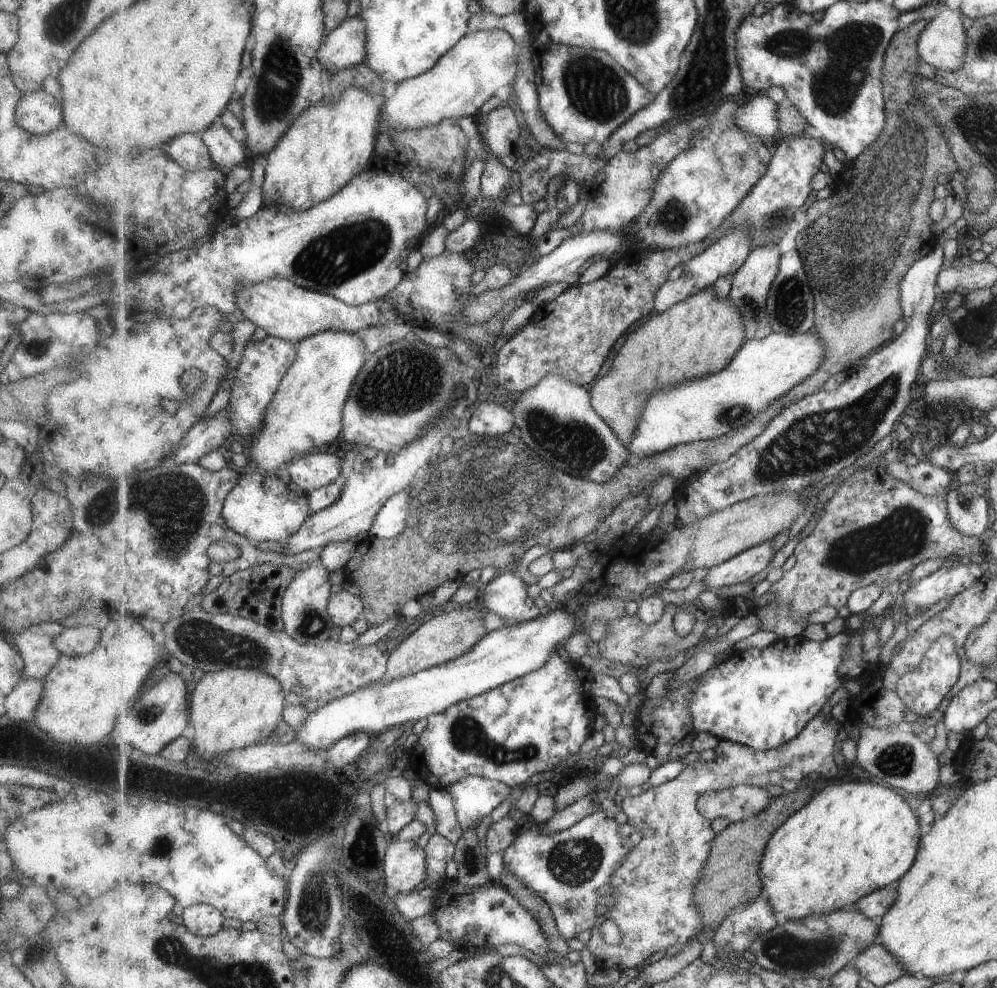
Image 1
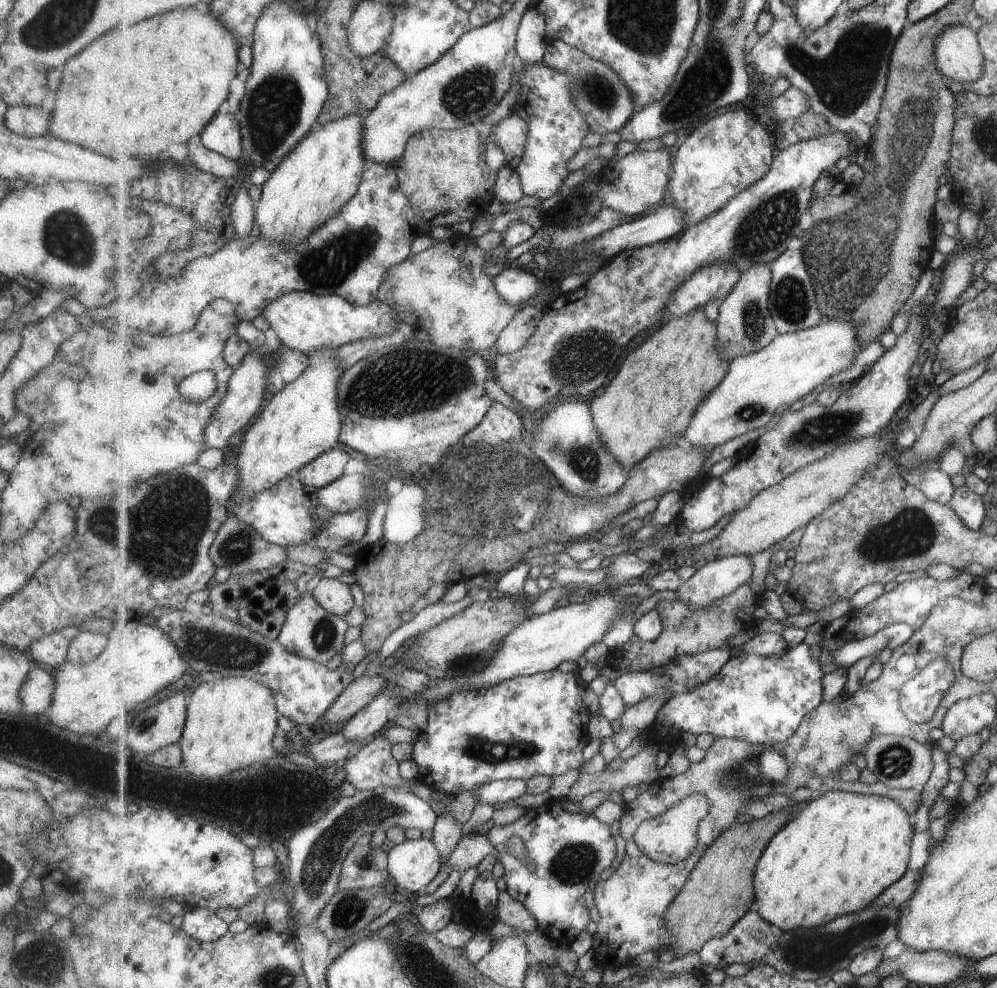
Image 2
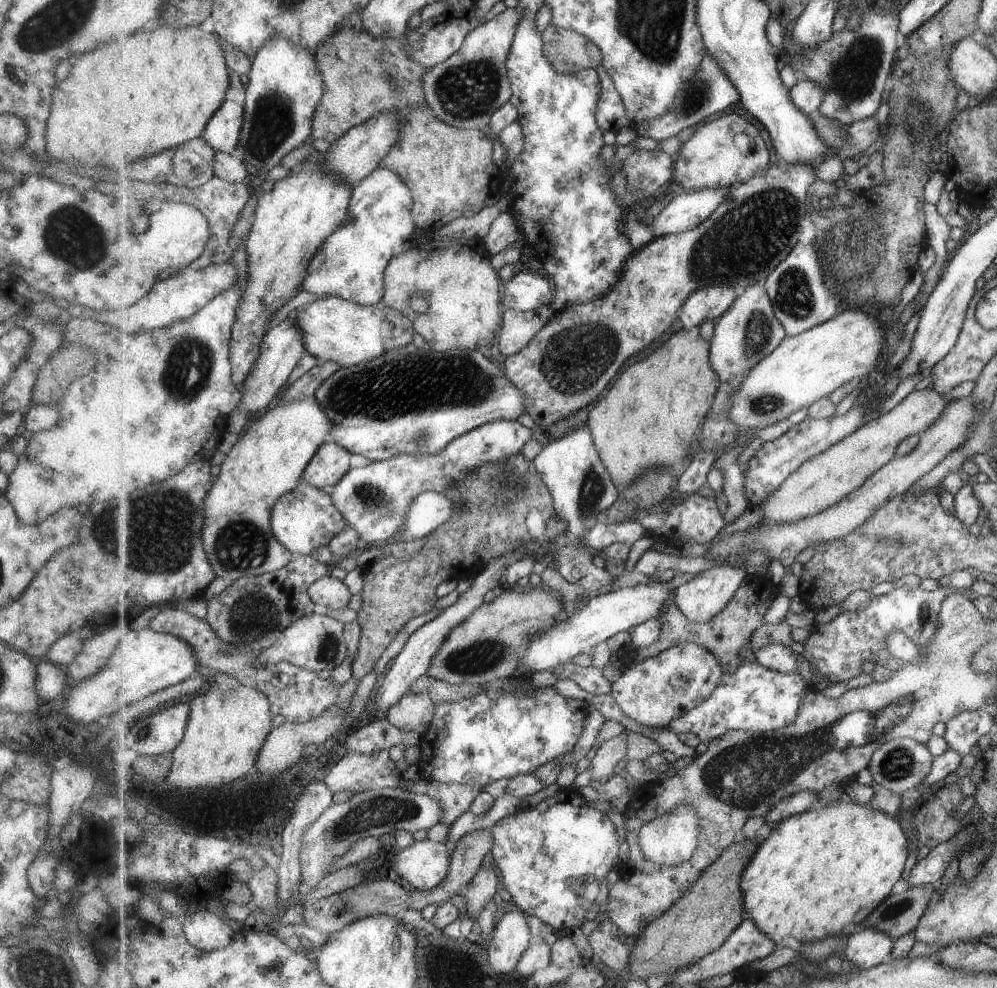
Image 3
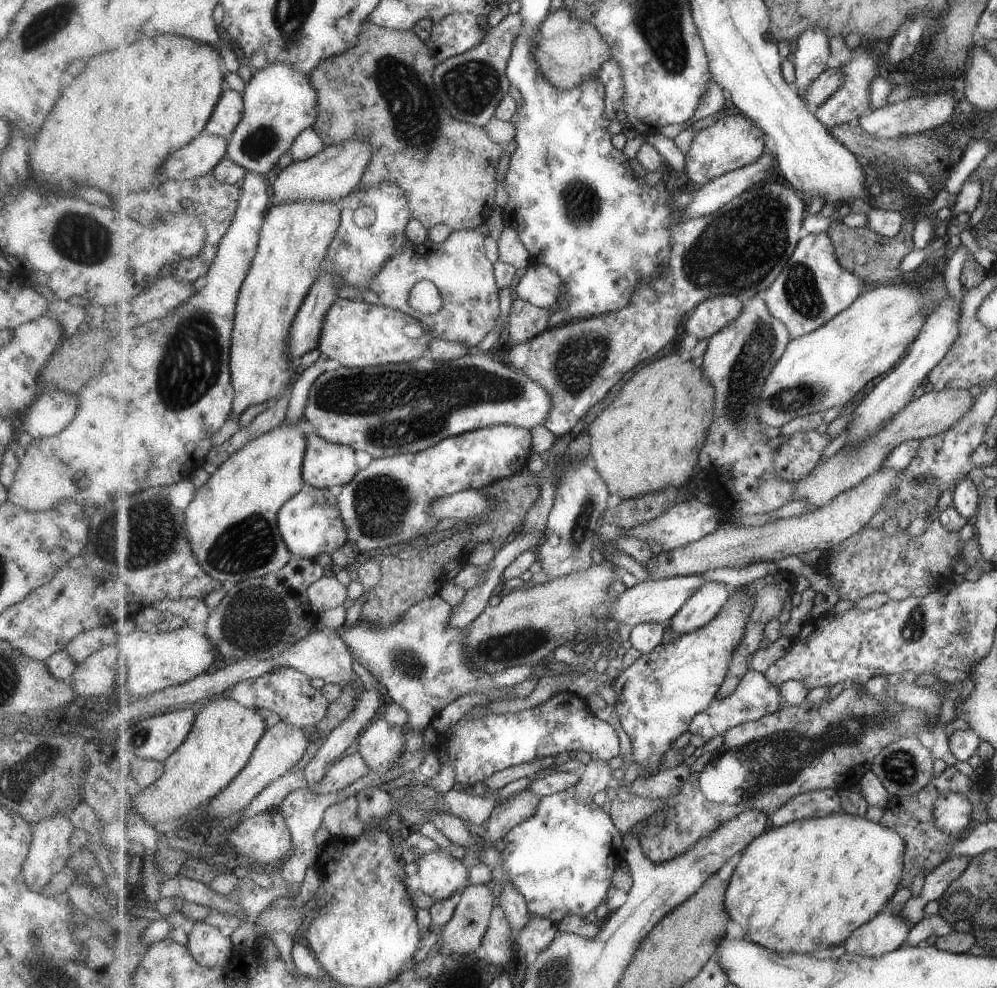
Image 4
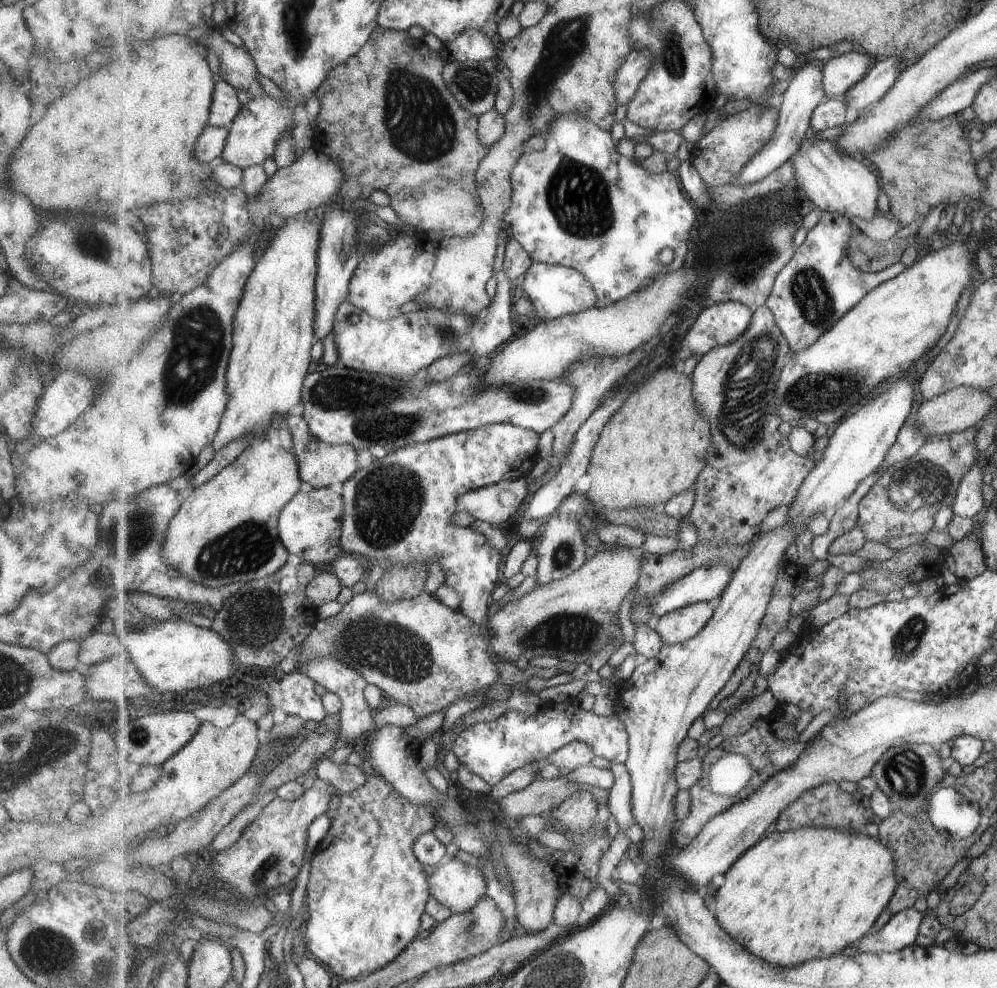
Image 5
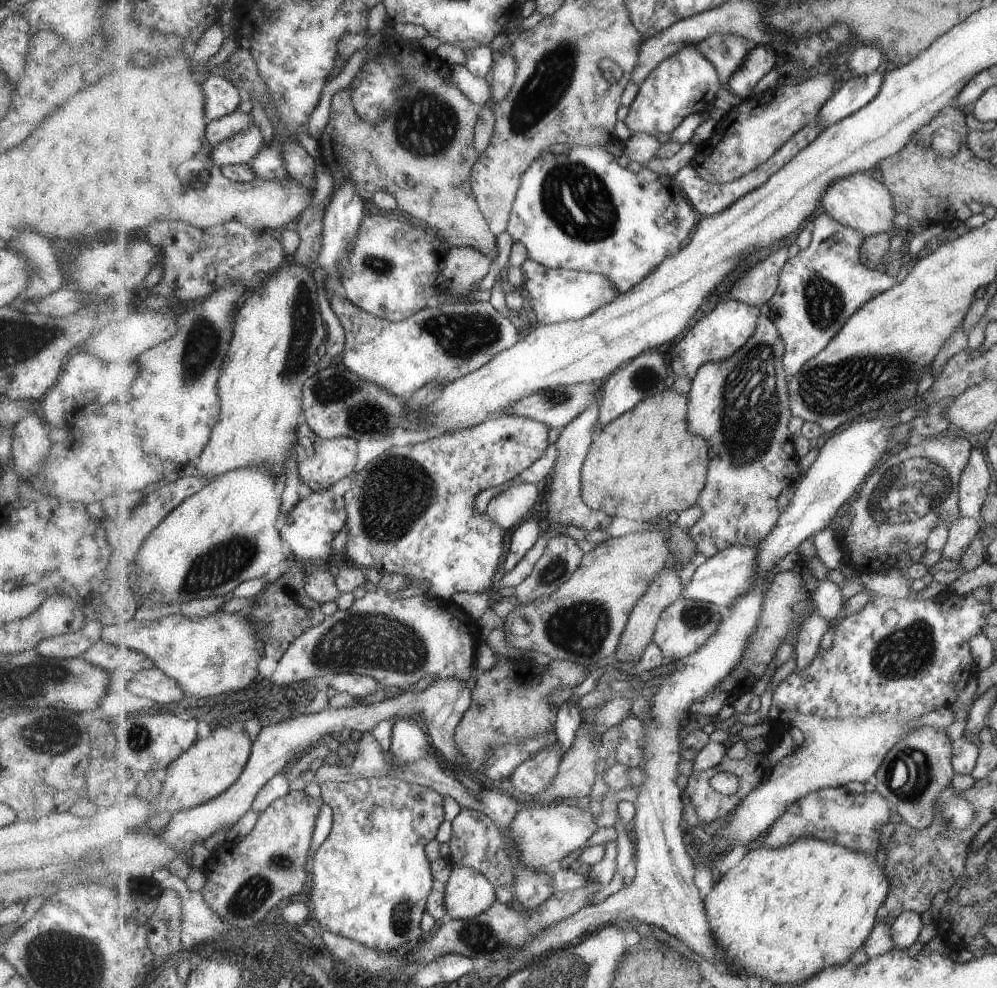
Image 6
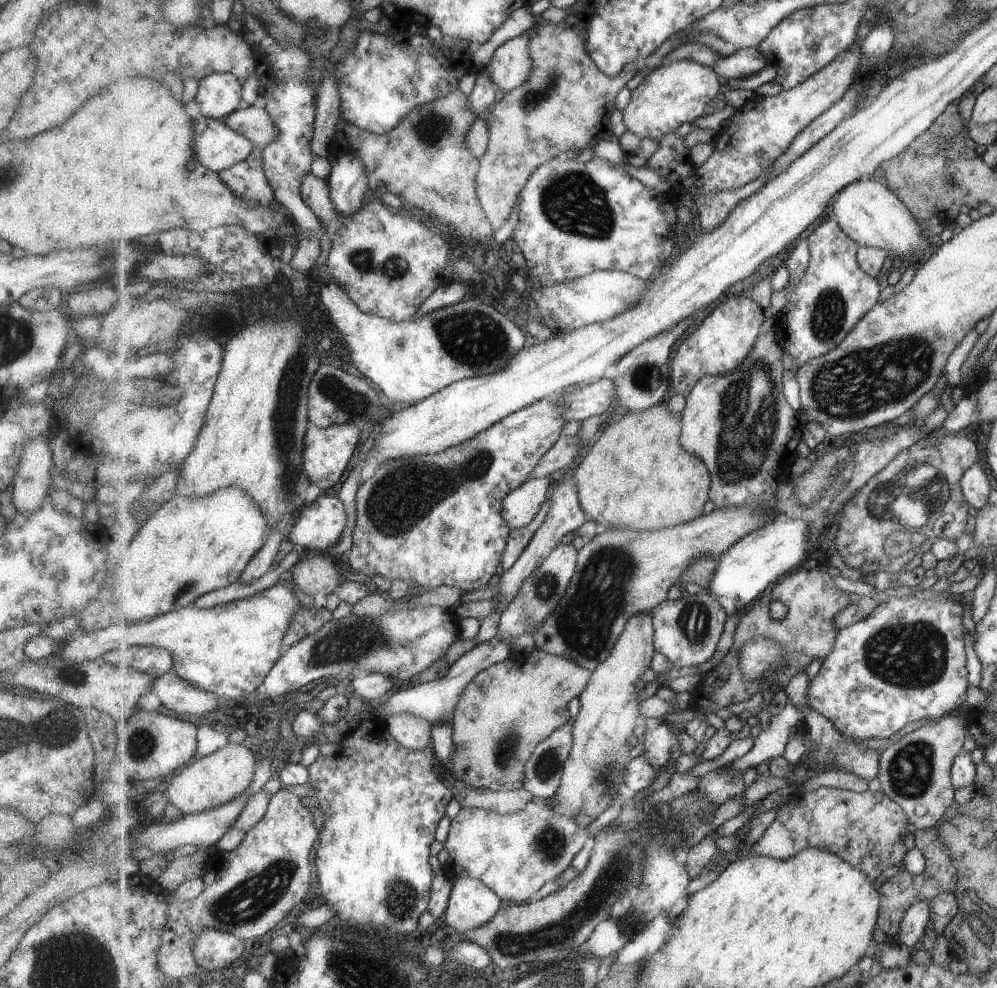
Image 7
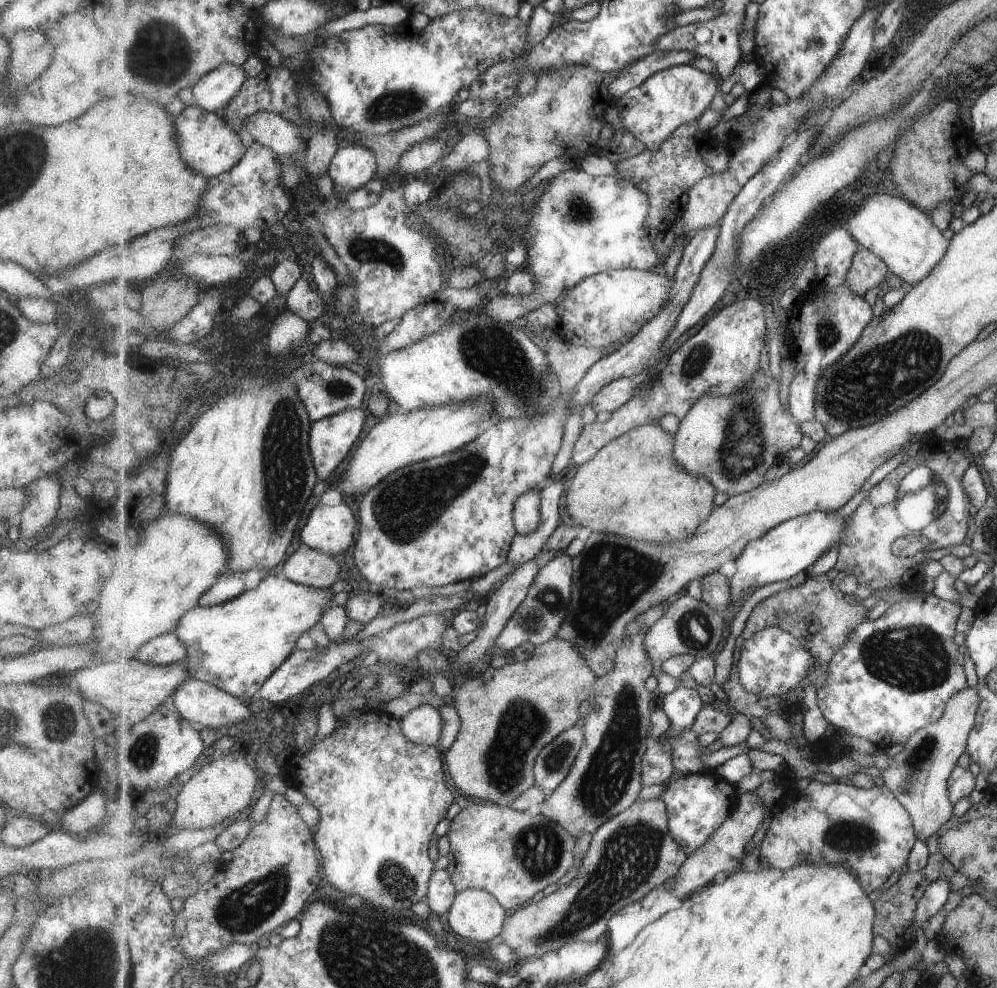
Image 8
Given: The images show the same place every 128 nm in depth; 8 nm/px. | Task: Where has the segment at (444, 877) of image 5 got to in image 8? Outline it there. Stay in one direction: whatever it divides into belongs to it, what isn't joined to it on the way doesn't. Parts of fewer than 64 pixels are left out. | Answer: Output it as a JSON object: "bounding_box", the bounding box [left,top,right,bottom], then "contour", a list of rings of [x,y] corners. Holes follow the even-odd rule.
{"bounding_box":[447,888,509,943],"contour":[[[465,888],[457,892],[447,919],[458,936],[486,943],[503,932],[508,916],[509,912],[487,890]]]}

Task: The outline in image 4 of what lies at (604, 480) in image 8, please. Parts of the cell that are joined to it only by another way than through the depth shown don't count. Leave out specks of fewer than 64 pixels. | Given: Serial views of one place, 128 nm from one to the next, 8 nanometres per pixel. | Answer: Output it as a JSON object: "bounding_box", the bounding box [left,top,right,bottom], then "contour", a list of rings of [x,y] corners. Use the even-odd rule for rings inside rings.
{"bounding_box":[589,350,716,502],"contour":[[[673,350],[635,372],[619,396],[589,425],[591,460],[606,480],[615,502],[687,486],[695,474],[710,426],[714,423],[716,392],[714,384],[702,373],[700,360],[683,362],[683,357],[684,352]]]}

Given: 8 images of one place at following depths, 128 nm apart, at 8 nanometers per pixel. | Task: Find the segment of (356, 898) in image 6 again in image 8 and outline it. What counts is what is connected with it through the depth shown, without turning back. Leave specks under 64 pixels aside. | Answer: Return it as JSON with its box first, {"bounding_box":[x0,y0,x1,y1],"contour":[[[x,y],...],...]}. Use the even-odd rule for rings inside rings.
{"bounding_box":[281,708,458,917],"contour":[[[316,708],[297,709],[292,713],[288,713],[289,723],[287,730],[290,730],[293,735],[294,753],[286,760],[282,768],[281,777],[288,784],[288,787],[298,788],[305,795],[307,802],[311,803],[320,812],[320,821],[318,823],[317,832],[314,834],[315,845],[319,848],[321,860],[323,860],[323,872],[325,876],[329,876],[329,880],[343,892],[347,894],[363,894],[365,900],[369,904],[365,906],[376,909],[377,911],[388,912],[389,915],[403,917],[410,914],[412,904],[419,901],[425,901],[430,881],[434,877],[435,862],[429,856],[429,846],[431,846],[431,838],[435,834],[437,823],[441,822],[447,816],[447,810],[453,806],[453,802],[458,802],[453,790],[447,784],[447,776],[445,776],[444,760],[441,760],[441,750],[439,747],[426,746],[421,744],[413,744],[407,736],[403,736],[401,721],[380,709],[372,709],[369,711],[350,712],[348,716],[342,716],[343,726],[336,728],[331,734],[317,740],[319,734],[319,710]]]}

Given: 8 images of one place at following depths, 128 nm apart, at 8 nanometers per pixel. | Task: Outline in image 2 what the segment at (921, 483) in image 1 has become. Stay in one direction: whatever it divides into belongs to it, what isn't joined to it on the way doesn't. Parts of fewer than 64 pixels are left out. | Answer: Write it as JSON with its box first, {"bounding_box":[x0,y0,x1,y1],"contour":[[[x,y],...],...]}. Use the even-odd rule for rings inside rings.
{"bounding_box":[901,465,956,505],"contour":[[[921,465],[914,471],[901,474],[901,477],[922,490],[931,500],[944,505],[950,504],[956,491],[951,478],[938,466]]]}

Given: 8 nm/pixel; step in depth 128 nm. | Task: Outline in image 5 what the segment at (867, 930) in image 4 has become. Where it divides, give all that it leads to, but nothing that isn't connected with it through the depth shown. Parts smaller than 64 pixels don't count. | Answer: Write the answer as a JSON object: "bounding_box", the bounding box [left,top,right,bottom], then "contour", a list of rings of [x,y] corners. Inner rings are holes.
{"bounding_box":[860,908,931,953],"contour":[[[915,908],[898,912],[881,930],[871,930],[860,940],[860,952],[894,953],[915,945],[921,923],[927,914],[931,914],[931,910],[924,914],[917,912]]]}

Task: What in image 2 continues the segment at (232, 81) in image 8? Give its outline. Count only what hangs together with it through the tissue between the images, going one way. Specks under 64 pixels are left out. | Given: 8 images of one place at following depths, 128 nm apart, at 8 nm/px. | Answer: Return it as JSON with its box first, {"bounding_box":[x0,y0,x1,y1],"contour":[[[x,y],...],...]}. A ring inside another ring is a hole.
{"bounding_box":[197,109,245,161],"contour":[[[224,109],[203,129],[197,141],[227,158],[243,161],[245,148],[242,138],[239,121]]]}

